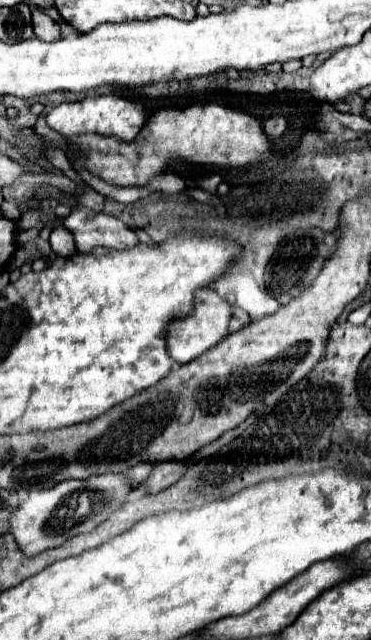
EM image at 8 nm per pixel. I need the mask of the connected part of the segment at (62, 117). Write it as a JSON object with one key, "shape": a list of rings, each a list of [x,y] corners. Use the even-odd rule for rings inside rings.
{"shape":[[[96,95],[96,97],[84,97],[80,101],[64,101],[56,105],[48,115],[46,115],[48,125],[58,131],[64,139],[74,141],[82,133],[100,133],[100,135],[114,135],[122,141],[132,141],[144,121],[146,121],[146,109],[142,103],[136,103],[124,95]]]}

